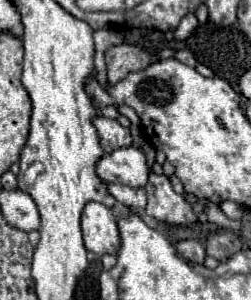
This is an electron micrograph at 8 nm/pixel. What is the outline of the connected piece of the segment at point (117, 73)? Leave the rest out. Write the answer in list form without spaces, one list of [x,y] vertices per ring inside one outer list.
[[[120,44],[114,46],[106,52],[106,66],[108,66],[108,82],[116,84],[118,80],[122,80],[128,72],[136,72],[136,70],[144,70],[148,68],[152,62],[156,62],[158,56],[150,54],[138,46],[130,46],[130,44]]]

